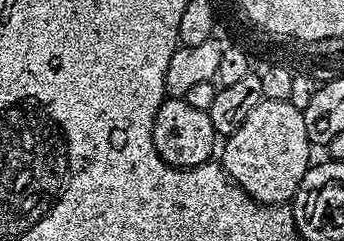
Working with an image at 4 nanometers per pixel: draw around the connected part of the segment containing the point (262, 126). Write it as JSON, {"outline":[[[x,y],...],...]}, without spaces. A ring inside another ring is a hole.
{"outline":[[[263,99],[258,106],[254,106],[254,110],[250,110],[246,122],[242,122],[242,126],[238,126],[238,130],[234,130],[234,134],[223,141],[218,152],[218,163],[239,188],[246,190],[246,194],[250,194],[250,198],[254,198],[259,204],[284,206],[295,196],[302,178],[313,163],[312,152],[314,145],[308,141],[303,111],[295,109],[288,100]]]}

